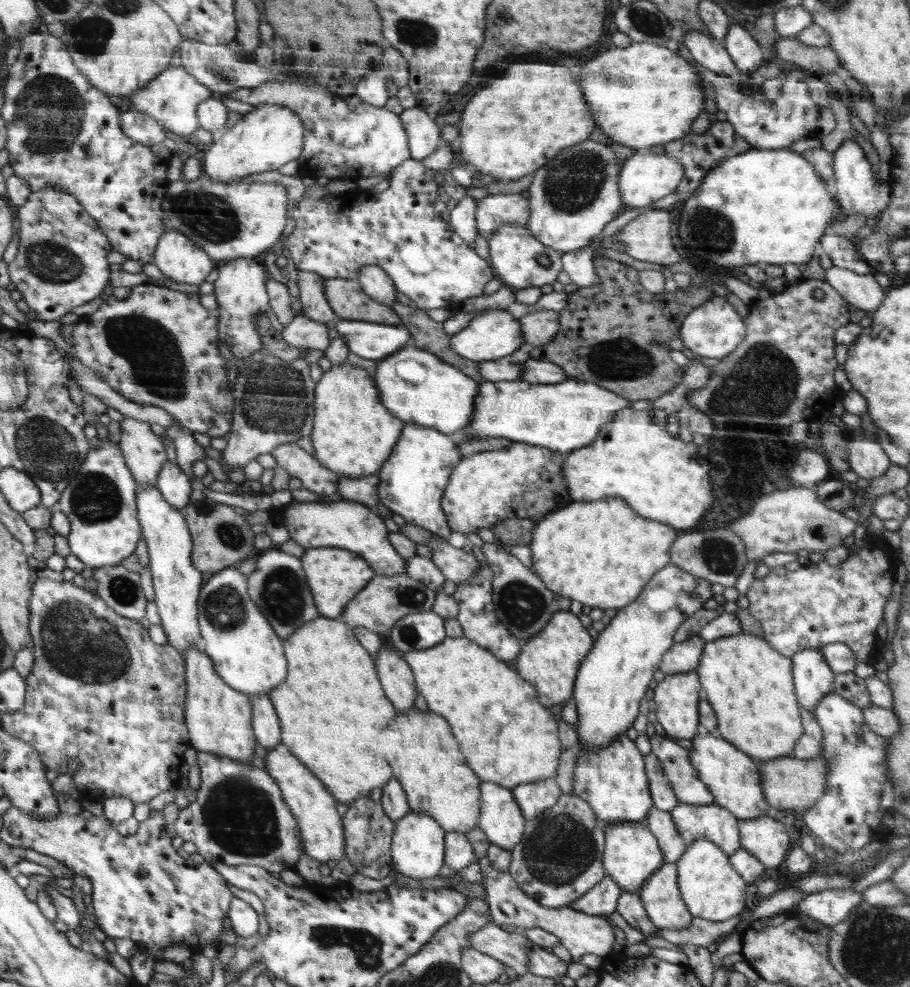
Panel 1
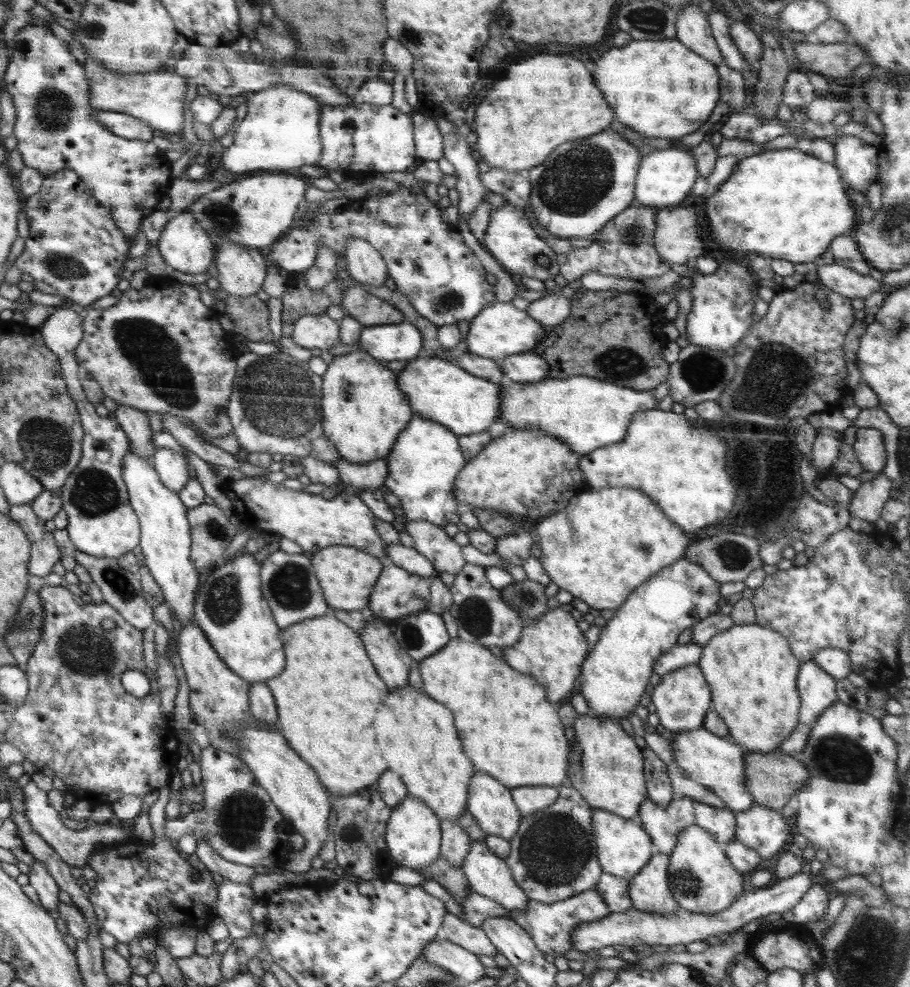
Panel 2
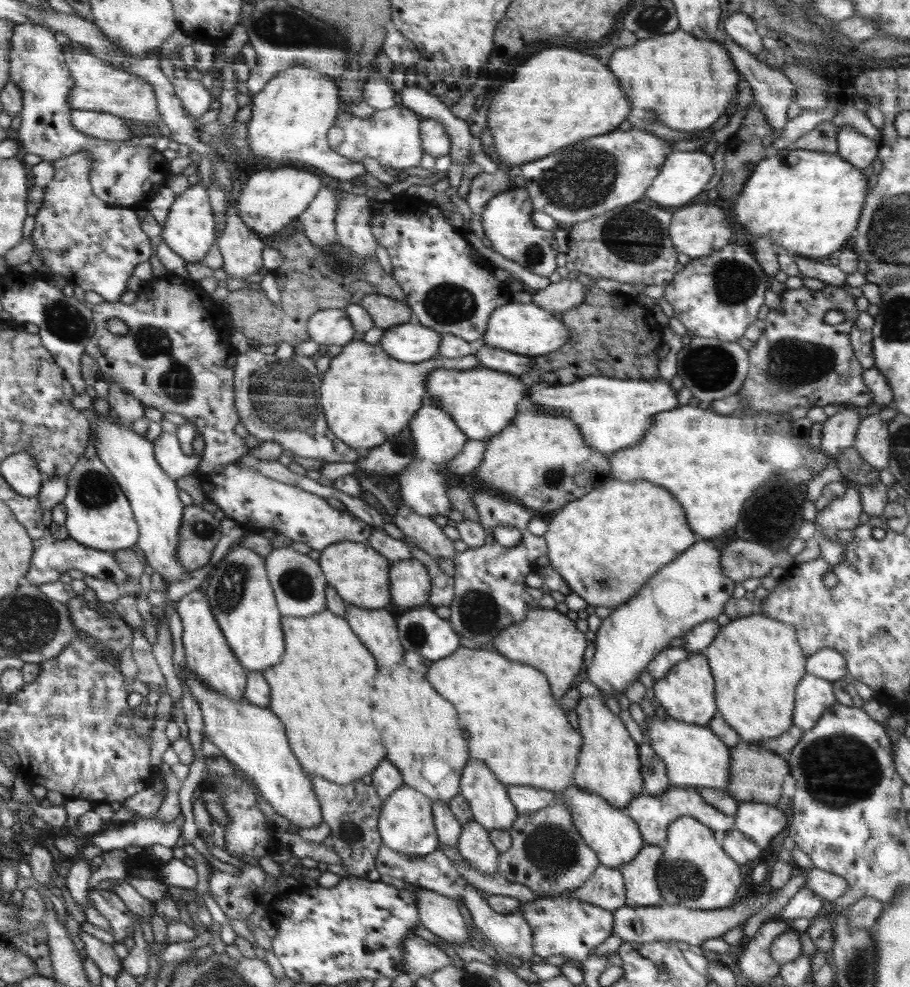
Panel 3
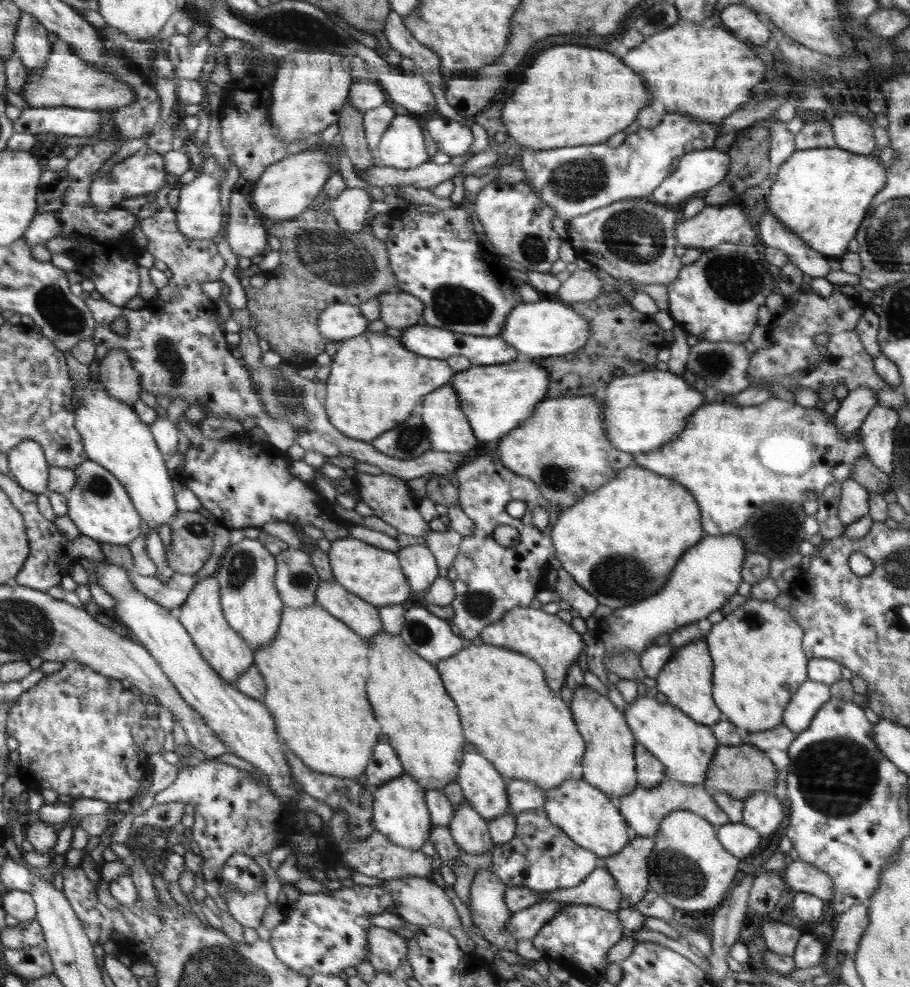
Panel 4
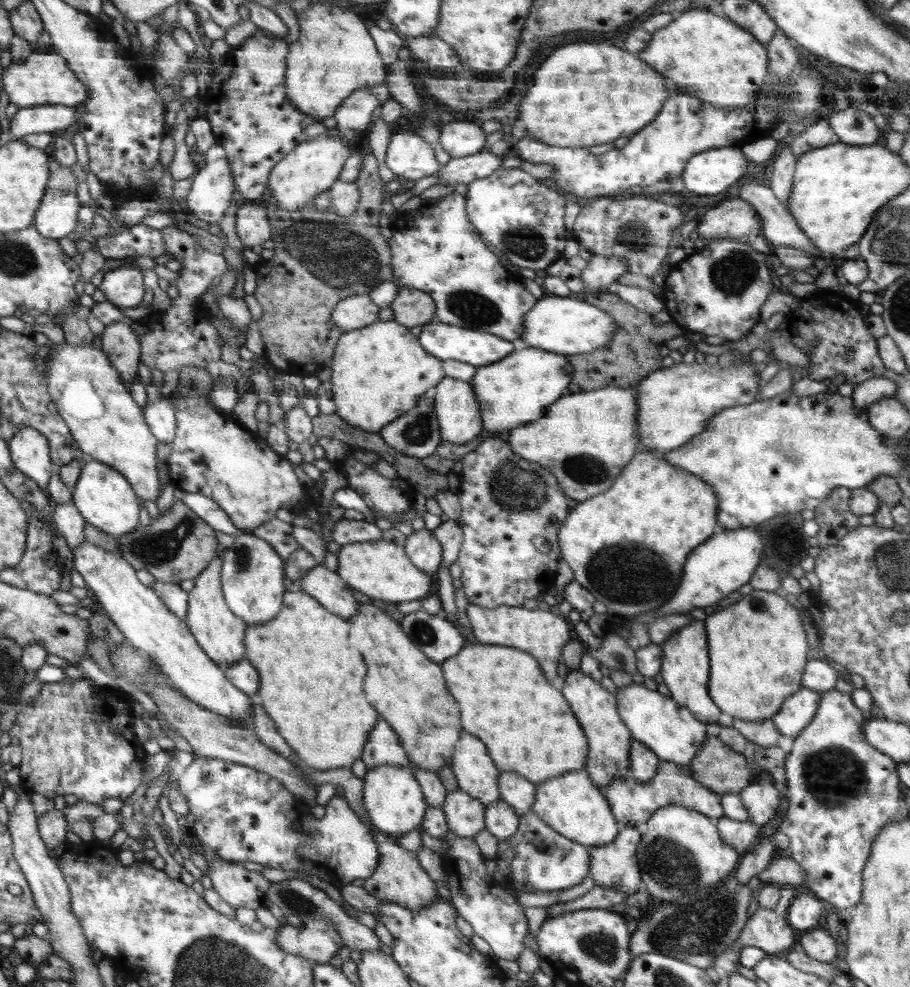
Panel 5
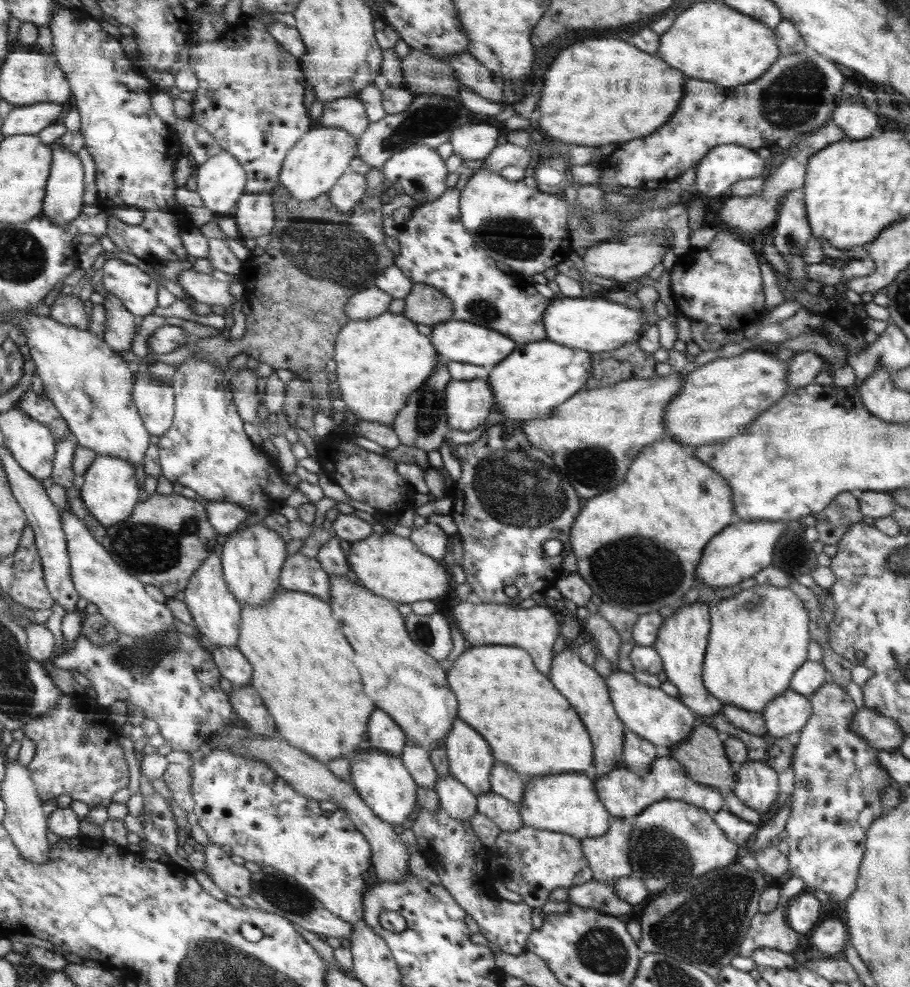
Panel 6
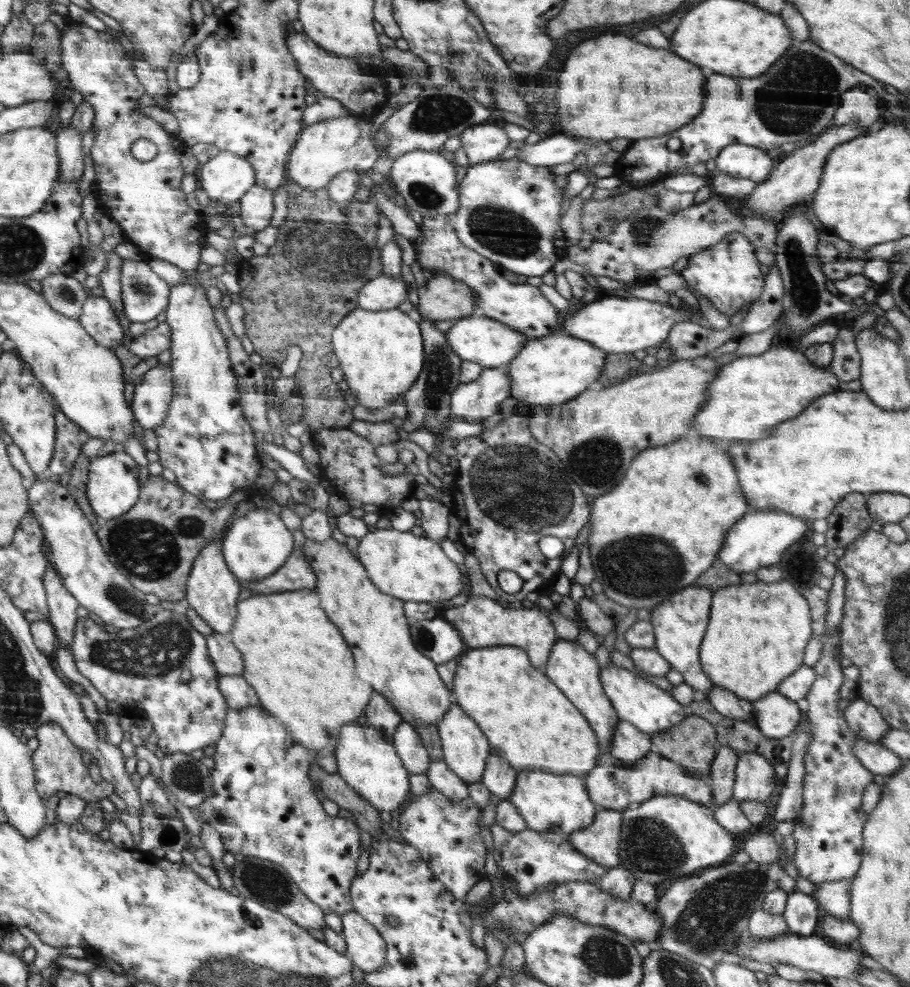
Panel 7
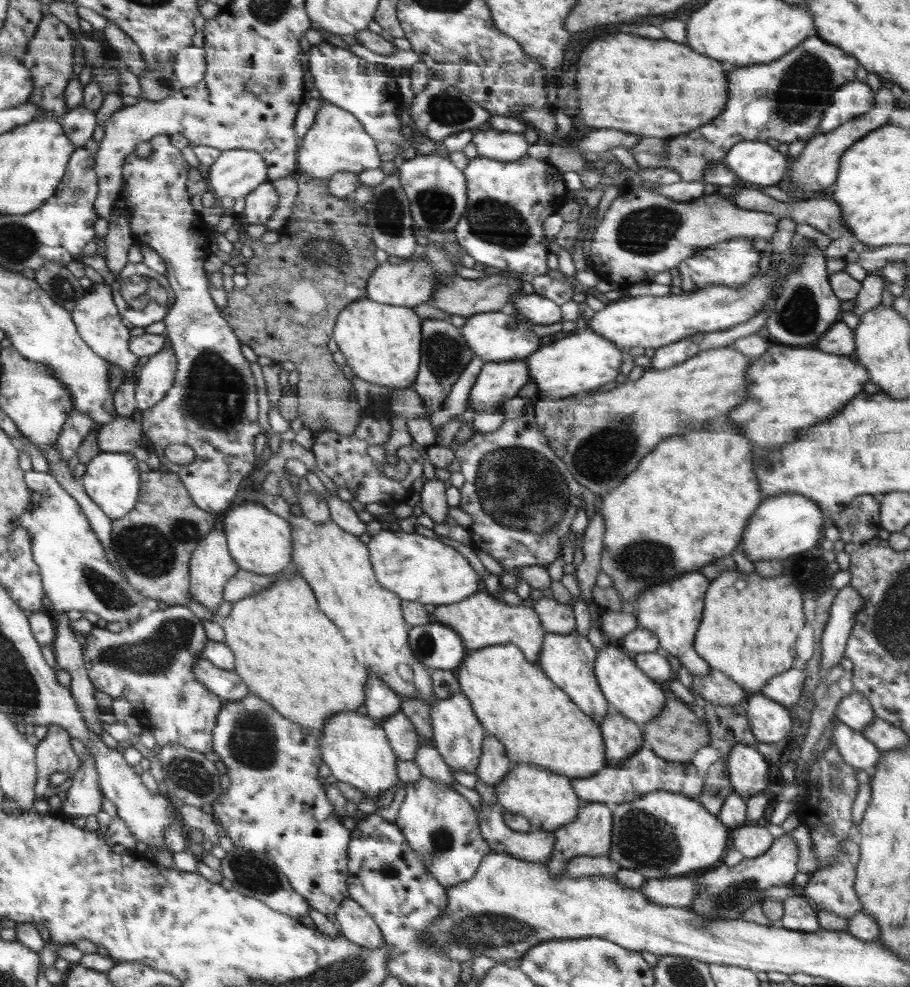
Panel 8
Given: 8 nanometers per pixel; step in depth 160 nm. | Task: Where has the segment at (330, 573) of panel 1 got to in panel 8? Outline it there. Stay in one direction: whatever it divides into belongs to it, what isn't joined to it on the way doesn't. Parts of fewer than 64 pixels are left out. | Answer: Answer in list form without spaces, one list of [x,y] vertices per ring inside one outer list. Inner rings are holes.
[[[381,531],[371,537],[368,546],[378,582],[392,592],[398,592],[398,596],[404,598],[403,602],[411,600],[423,605],[454,604],[469,598],[470,594],[478,590],[480,578],[466,562],[466,558],[434,538],[426,538],[418,532],[406,534]]]

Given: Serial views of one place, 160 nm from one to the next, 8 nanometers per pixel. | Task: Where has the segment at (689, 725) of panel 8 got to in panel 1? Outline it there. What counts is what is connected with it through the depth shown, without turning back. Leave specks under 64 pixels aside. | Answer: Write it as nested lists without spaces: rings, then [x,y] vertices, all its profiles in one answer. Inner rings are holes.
[[[794,756],[759,762],[760,786],[771,812],[794,809],[802,813],[814,806],[826,788],[827,760],[822,757],[799,759]]]

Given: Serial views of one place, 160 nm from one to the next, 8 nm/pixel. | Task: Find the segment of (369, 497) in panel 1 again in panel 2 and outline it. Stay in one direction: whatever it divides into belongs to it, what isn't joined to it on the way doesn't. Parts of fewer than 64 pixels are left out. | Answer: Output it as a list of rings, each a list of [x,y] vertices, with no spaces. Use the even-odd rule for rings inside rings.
[[[341,458],[331,462],[339,472],[339,486],[357,491],[382,489],[389,474],[387,458],[354,464]]]

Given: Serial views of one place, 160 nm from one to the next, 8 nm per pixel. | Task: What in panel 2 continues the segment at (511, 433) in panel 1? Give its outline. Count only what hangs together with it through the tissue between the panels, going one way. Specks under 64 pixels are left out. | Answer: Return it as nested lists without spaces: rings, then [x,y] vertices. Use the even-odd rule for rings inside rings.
[[[574,376],[568,380],[546,378],[529,383],[505,381],[500,385],[502,412],[498,420],[514,428],[541,430],[561,437],[582,456],[607,444],[622,442],[628,434],[633,415],[658,406],[652,390],[623,387],[588,376]]]

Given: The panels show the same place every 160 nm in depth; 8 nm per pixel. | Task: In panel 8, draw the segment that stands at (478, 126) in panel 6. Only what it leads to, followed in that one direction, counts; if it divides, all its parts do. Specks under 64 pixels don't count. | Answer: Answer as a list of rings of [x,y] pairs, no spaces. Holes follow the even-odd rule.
[[[490,128],[474,131],[472,142],[476,146],[478,156],[498,161],[514,161],[526,158],[530,145],[524,134],[504,132]]]

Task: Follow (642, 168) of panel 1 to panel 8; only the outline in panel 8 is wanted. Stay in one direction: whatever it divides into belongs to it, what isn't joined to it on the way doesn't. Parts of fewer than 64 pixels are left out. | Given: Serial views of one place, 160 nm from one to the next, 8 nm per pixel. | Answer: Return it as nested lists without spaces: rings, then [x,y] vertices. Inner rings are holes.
[[[762,140],[735,144],[721,161],[745,185],[779,185],[790,171],[789,156],[784,156]]]

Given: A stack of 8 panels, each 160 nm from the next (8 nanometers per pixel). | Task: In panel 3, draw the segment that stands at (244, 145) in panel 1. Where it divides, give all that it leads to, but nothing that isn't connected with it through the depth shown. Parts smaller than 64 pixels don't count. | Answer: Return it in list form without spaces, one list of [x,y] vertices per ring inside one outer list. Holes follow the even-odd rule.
[[[296,65],[290,69],[279,72],[272,78],[261,92],[252,96],[251,117],[249,125],[250,147],[254,157],[263,160],[263,166],[279,167],[304,167],[321,171],[328,178],[336,180],[348,180],[368,174],[362,163],[356,163],[342,157],[330,148],[328,132],[336,123],[337,116],[342,111],[341,88],[332,76],[306,68],[304,65]]]

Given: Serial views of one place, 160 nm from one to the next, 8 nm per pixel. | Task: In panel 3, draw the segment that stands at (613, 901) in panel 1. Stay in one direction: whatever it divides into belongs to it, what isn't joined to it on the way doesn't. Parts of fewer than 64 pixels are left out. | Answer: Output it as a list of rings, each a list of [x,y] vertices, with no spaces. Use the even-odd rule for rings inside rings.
[[[540,897],[521,903],[517,912],[526,919],[533,934],[536,959],[563,954],[580,962],[590,958],[594,948],[612,936],[612,911],[572,897]]]

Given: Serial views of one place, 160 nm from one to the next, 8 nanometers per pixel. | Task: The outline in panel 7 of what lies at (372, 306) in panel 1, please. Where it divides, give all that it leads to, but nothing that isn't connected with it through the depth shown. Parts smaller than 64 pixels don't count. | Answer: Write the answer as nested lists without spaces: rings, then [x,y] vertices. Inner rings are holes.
[[[438,272],[428,288],[418,290],[417,318],[452,320],[470,317],[477,308],[478,295],[468,284],[454,280],[449,273]]]

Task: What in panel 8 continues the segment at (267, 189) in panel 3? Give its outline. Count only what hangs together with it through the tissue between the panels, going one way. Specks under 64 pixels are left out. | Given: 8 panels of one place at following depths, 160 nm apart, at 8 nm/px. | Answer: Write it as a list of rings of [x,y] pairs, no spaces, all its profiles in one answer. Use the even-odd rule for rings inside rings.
[[[322,101],[322,107],[316,113],[315,122],[301,139],[301,152],[297,156],[297,173],[329,179],[341,171],[358,174],[381,166],[380,154],[376,149],[376,138],[365,131],[364,125],[357,116],[332,103]]]

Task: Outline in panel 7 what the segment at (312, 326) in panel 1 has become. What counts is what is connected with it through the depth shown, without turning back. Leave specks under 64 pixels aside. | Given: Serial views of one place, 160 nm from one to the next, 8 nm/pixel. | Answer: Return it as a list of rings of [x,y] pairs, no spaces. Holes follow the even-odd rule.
[[[382,274],[361,288],[359,304],[366,310],[388,310],[398,308],[408,296],[407,284],[400,276]]]

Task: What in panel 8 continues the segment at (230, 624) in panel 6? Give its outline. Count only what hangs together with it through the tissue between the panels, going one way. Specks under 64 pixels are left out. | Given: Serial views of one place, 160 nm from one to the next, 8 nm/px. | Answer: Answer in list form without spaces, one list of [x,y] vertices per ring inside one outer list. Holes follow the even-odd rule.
[[[214,529],[197,545],[190,560],[190,569],[190,592],[194,600],[206,606],[216,617],[215,610],[225,601],[225,585],[240,571],[240,566],[228,551],[223,529]]]

